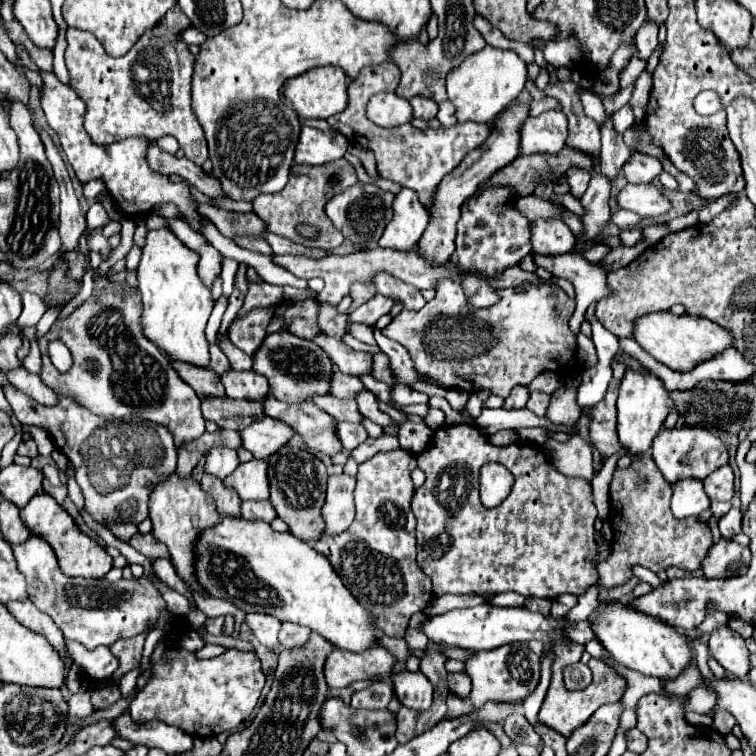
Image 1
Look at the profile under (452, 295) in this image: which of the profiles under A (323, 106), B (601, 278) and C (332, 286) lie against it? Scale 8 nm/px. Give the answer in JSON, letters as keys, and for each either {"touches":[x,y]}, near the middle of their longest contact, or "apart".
{"A":"apart","B":{"touches":[571,317]},"C":{"touches":[446,278]}}

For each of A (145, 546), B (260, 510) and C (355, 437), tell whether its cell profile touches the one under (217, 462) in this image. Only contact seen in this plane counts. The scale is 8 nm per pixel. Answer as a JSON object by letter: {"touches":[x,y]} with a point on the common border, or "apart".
{"A":"apart","B":"apart","C":"apart"}

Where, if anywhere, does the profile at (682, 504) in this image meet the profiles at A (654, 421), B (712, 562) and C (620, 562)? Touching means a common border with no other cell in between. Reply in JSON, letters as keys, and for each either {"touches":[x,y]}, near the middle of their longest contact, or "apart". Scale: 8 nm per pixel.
{"A":"apart","B":"apart","C":{"touches":[673,513]}}

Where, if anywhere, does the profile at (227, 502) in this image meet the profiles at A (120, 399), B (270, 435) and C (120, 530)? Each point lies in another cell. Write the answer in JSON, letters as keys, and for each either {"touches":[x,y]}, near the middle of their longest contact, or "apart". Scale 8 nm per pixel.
{"A":"apart","B":"apart","C":"apart"}

